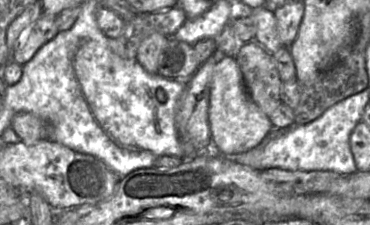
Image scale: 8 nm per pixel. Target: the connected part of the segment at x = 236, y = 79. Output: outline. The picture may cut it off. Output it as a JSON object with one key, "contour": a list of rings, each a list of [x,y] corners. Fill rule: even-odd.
{"contour":[[[234,56],[223,57],[215,65],[211,80],[209,124],[211,142],[223,156],[251,150],[273,129],[271,119],[250,98]]]}

